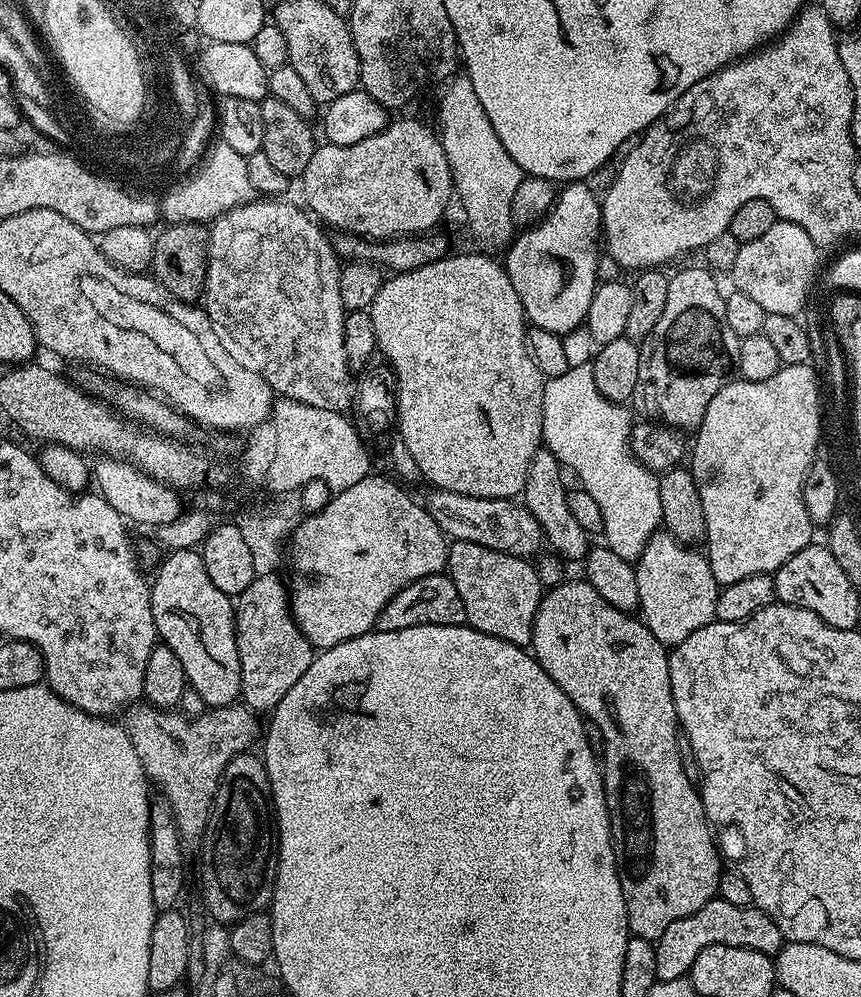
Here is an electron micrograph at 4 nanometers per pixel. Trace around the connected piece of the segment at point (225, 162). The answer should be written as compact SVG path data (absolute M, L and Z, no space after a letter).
M223 142L208 152L204 165L189 180L176 184L162 199L162 216L168 224L181 222L215 222L222 214L253 199L254 191L250 184L250 174L246 174L247 159Z

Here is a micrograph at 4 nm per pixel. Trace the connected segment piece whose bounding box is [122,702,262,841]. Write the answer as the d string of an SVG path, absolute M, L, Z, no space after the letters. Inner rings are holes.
M133 702L123 709L122 727L132 739L134 750L144 767L147 779L160 787L168 799L167 811L176 831L185 841L205 835L212 805L216 798L218 781L226 766L236 756L243 756L261 735L257 717L247 706L213 708L203 715L189 718L176 710L165 710L147 702ZM161 736L172 744L152 744Z

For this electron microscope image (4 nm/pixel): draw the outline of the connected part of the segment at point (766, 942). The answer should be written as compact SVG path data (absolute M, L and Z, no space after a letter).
M713 898L694 914L670 922L670 926L666 926L664 933L655 941L657 981L687 977L692 971L694 958L698 958L698 954L706 950L706 946L715 944L753 948L759 952L775 954L782 947L782 937L780 927L759 908L739 908L730 906L730 902L725 900Z

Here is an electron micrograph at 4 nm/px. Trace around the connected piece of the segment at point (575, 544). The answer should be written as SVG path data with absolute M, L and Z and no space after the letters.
M537 451L532 457L532 464L528 467L528 476L524 480L522 504L540 524L543 539L547 547L548 544L552 547L549 549L553 553L559 554L565 561L583 561L590 551L590 543L588 544L590 534L570 514L565 489L560 489L559 472L562 472L562 465L552 452Z

